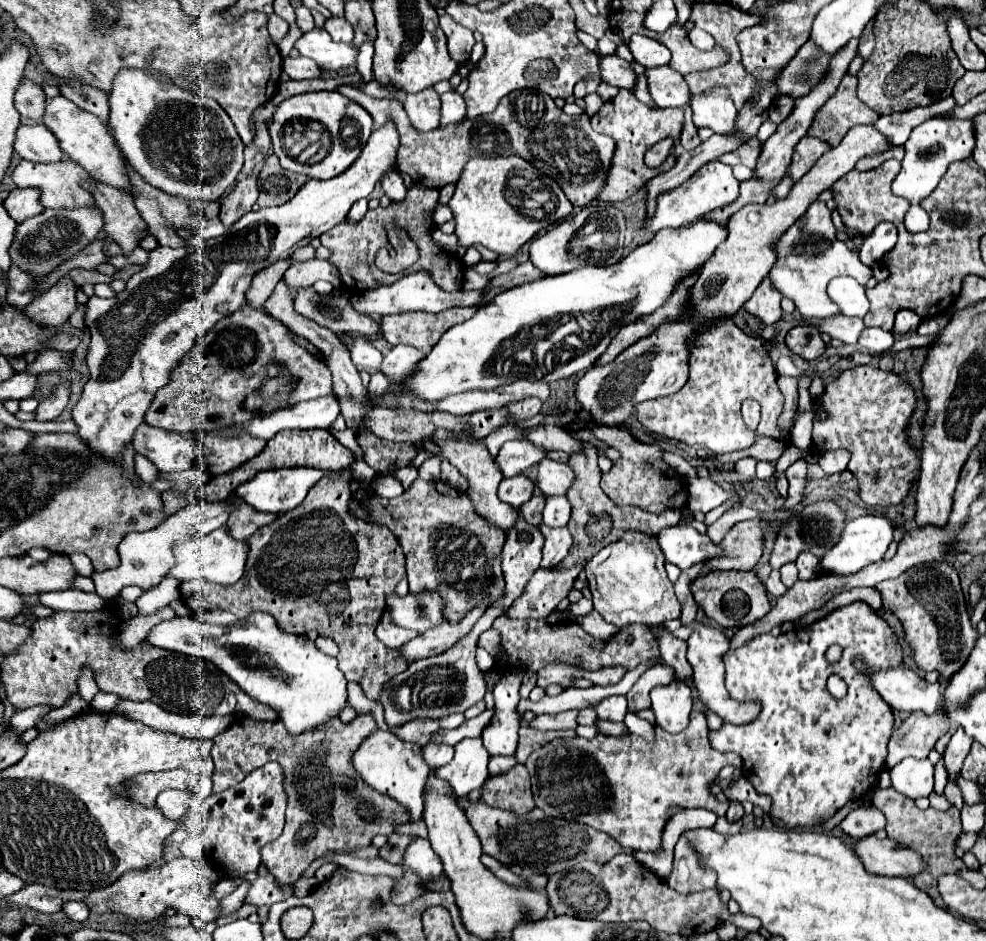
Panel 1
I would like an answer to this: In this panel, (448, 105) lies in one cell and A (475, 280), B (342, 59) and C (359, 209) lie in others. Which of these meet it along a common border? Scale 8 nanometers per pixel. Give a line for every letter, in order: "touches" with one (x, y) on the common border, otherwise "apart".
A: apart
B: apart
C: apart

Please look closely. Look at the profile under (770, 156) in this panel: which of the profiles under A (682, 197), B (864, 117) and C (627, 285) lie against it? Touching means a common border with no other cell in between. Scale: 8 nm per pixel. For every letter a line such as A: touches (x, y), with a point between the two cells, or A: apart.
A: touches (723, 206)
B: touches (825, 101)
C: touches (714, 221)

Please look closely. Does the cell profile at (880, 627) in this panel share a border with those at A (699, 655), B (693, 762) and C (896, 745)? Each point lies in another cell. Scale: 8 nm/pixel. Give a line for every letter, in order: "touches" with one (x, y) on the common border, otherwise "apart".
A: touches (735, 699)
B: touches (724, 751)
C: touches (888, 742)

